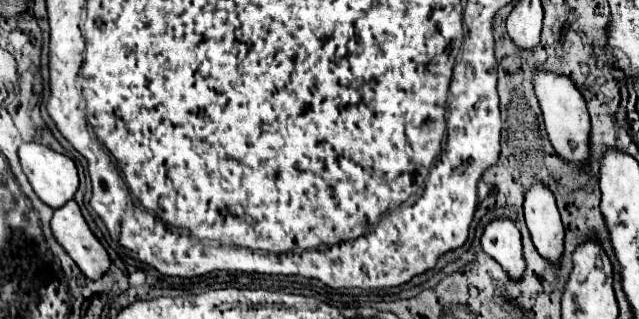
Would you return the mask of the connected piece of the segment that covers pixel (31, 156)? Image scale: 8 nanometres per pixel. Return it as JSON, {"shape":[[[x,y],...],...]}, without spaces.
{"shape":[[[22,143],[18,149],[20,155],[20,163],[22,169],[34,189],[34,193],[50,207],[58,209],[62,207],[66,201],[70,201],[74,197],[74,193],[78,191],[78,169],[74,165],[74,161],[62,153],[52,151],[50,147],[44,147],[40,143]]]}

